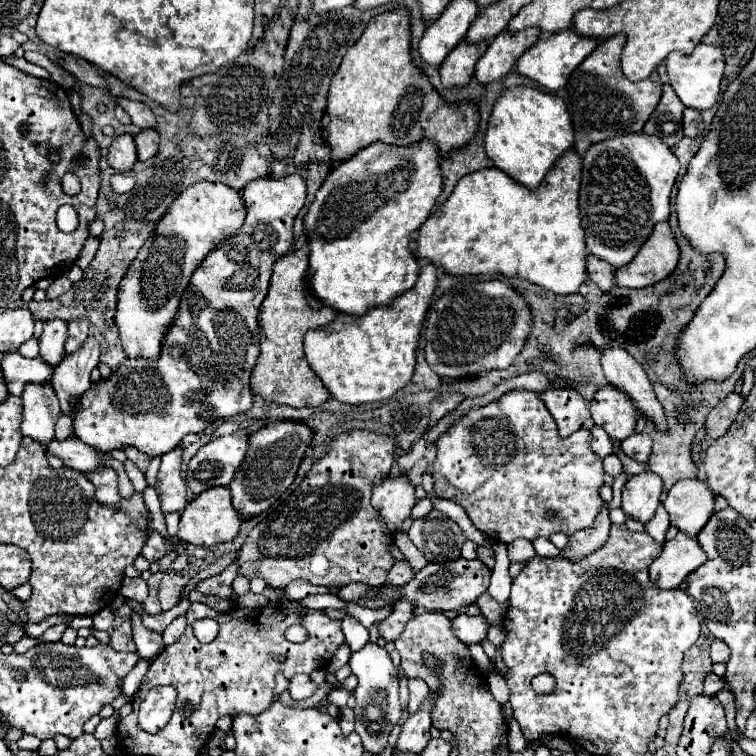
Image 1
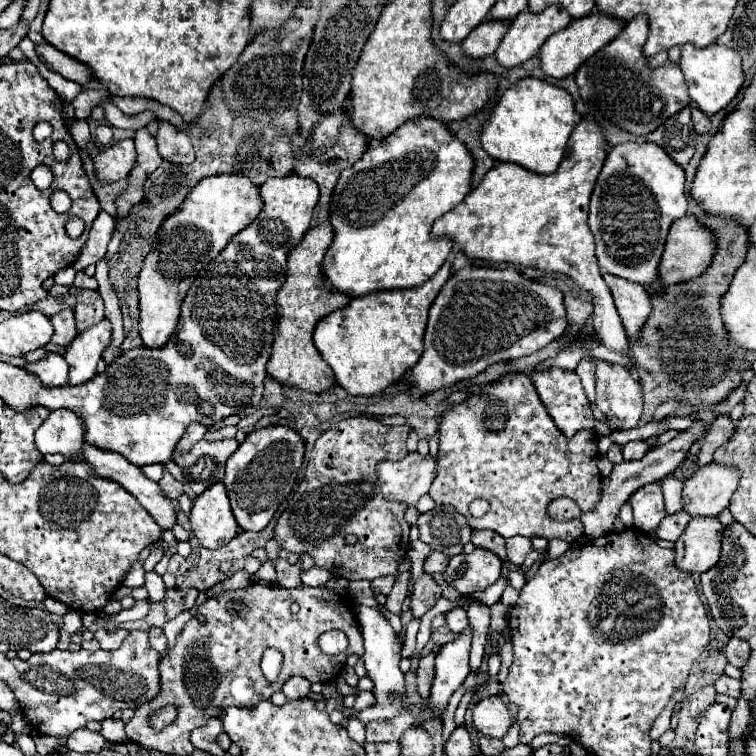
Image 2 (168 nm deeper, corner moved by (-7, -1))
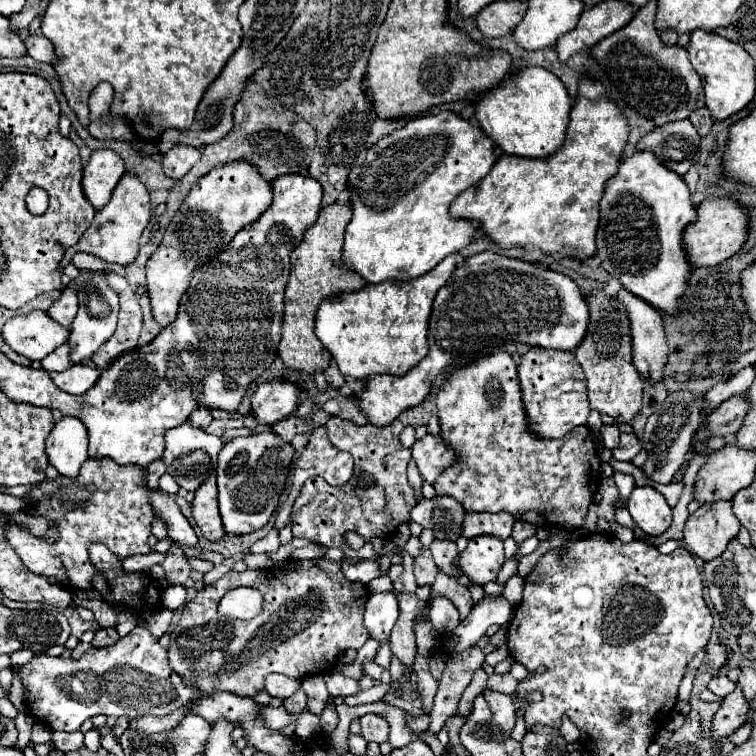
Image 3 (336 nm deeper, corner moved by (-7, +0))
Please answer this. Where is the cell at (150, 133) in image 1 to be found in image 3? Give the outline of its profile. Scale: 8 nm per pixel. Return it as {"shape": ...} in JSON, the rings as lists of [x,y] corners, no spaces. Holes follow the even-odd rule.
{"shape":[[[127,172],[119,180],[117,188],[113,190],[113,196],[111,196],[109,204],[103,206],[103,210],[99,210],[95,214],[95,220],[91,222],[87,234],[83,234],[83,238],[75,244],[75,248],[66,250],[58,271],[63,274],[64,268],[71,263],[72,256],[79,250],[95,254],[105,262],[115,262],[115,264],[121,264],[121,266],[131,264],[135,260],[137,252],[139,252],[139,238],[141,238],[141,232],[147,226],[149,218],[151,218],[149,192],[147,192],[145,184],[135,174]]]}

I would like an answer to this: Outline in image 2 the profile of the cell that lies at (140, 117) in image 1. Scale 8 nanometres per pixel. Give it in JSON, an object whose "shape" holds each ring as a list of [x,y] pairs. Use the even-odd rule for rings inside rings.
{"shape":[[[161,123],[159,133],[157,133],[157,147],[159,153],[165,161],[175,163],[175,165],[187,165],[195,161],[195,149],[187,133],[175,131],[175,127]]]}

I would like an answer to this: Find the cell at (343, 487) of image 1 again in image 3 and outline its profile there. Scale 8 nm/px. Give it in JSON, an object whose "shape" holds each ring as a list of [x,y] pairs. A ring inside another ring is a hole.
{"shape":[[[333,416],[325,428],[331,444],[339,450],[347,450],[355,458],[355,470],[347,486],[331,486],[323,482],[323,478],[309,478],[303,484],[291,512],[293,536],[309,538],[327,548],[341,548],[345,558],[377,560],[379,554],[373,550],[373,538],[391,538],[391,534],[395,534],[397,528],[409,520],[409,512],[417,504],[405,476],[411,450],[403,448],[399,442],[399,434],[405,426],[399,418],[387,426],[357,426],[351,420]],[[347,530],[365,538],[365,546],[361,550],[351,550],[343,544],[343,534]]]}

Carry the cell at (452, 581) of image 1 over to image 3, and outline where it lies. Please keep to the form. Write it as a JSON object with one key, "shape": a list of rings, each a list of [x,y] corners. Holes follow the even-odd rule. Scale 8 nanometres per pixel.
{"shape":[[[495,536],[471,538],[469,546],[459,556],[459,568],[471,582],[479,586],[497,580],[503,562],[503,542]]]}

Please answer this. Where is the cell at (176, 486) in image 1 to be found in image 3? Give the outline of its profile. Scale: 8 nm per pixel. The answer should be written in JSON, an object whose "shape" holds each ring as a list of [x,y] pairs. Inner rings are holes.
{"shape":[[[199,408],[199,410],[195,410],[191,416],[189,416],[189,422],[193,424],[193,426],[197,426],[197,428],[207,428],[209,424],[211,424],[211,412],[207,410],[207,408]]]}

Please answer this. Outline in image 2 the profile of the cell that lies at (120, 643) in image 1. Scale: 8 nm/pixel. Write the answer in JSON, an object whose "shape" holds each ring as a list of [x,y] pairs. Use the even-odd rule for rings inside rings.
{"shape":[[[97,629],[95,631],[95,639],[99,641],[101,649],[115,649],[115,647],[119,647],[119,643],[123,643],[125,637],[127,637],[125,629],[113,629],[113,631]]]}

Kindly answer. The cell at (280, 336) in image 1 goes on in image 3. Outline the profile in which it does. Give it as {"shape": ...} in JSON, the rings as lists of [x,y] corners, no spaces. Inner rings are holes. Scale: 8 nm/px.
{"shape":[[[349,202],[325,206],[315,224],[307,228],[301,244],[291,252],[291,276],[285,288],[285,316],[283,316],[283,334],[279,342],[279,358],[289,370],[317,374],[329,368],[331,354],[321,346],[321,342],[313,332],[317,308],[329,296],[355,292],[365,286],[365,280],[361,276],[341,266],[343,236],[349,220],[351,220]]]}

